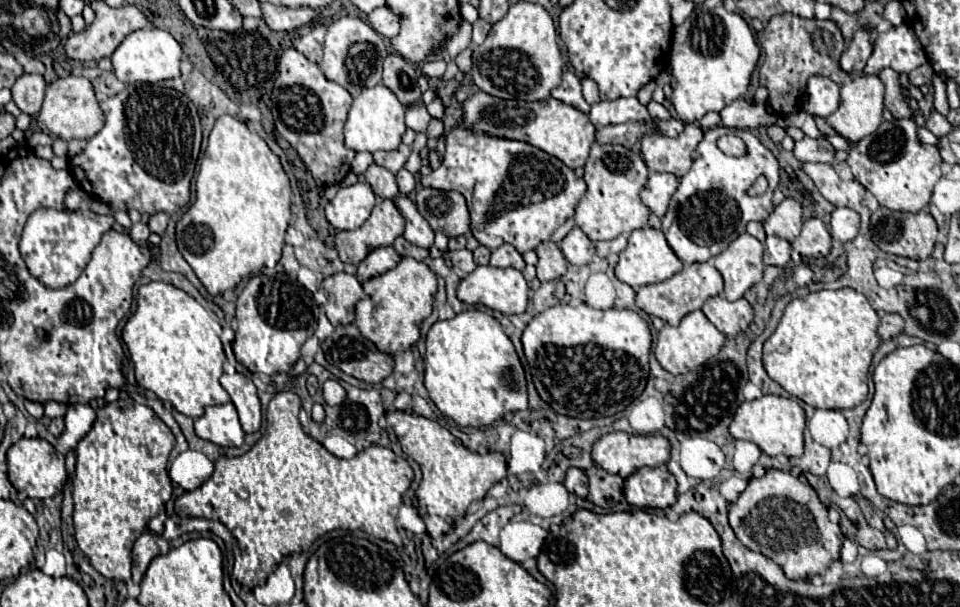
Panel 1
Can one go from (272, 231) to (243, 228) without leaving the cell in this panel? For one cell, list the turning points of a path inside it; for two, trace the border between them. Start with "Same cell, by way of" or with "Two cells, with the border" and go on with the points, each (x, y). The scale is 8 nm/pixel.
Same cell, by way of (269, 224)

